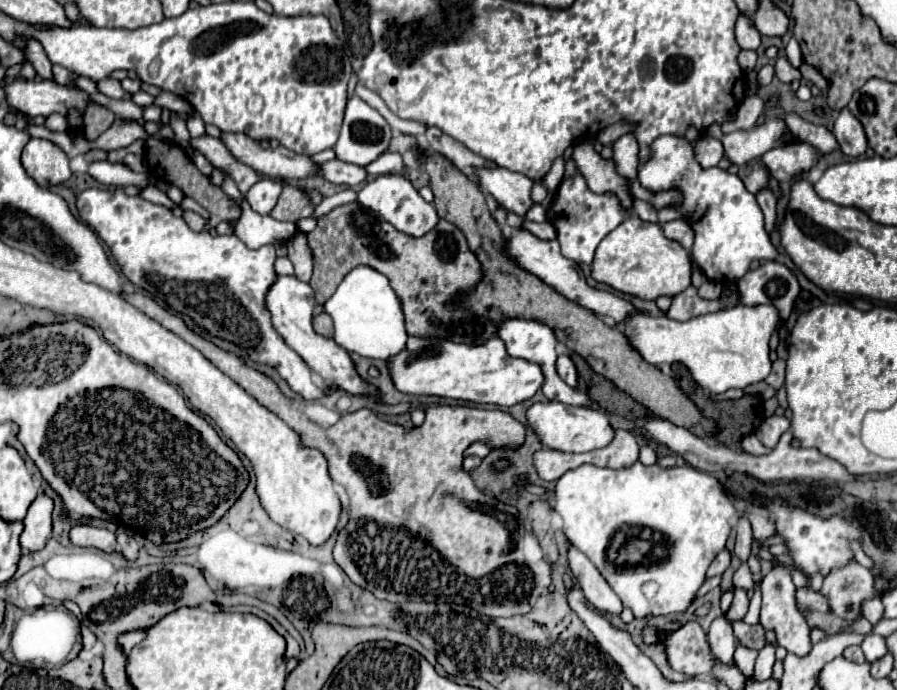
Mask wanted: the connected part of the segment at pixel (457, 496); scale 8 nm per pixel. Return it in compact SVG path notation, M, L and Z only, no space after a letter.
M133 288L123 296L133 306L139 306L147 316L155 318L167 330L179 334L185 342L195 346L207 360L211 360L223 374L237 382L257 402L285 420L303 438L305 446L317 448L329 462L329 474L333 482L341 484L351 500L349 524L337 534L333 548L335 562L345 570L353 584L373 592L377 598L389 602L435 602L435 604L467 604L471 610L497 618L511 618L529 614L537 600L547 592L551 584L551 568L545 560L527 562L523 556L525 526L515 506L489 498L463 470L463 452L475 440L487 446L519 446L525 438L525 426L513 416L499 410L481 410L471 406L437 406L427 408L427 418L421 426L405 428L395 422L387 422L367 408L343 414L337 424L329 428L317 426L301 410L293 408L279 386L263 372L249 368L239 356L215 346L197 332L193 332L177 314L157 304L151 296L145 296Z

